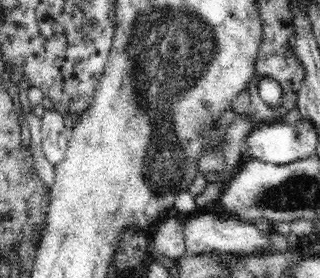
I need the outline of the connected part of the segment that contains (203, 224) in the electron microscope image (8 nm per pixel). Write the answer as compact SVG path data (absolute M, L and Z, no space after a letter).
M195 212L191 214L183 226L183 235L186 245L186 256L201 255L205 252L220 252L238 256L272 255L270 235L266 235L250 221L232 220L230 216L216 216L214 213Z

